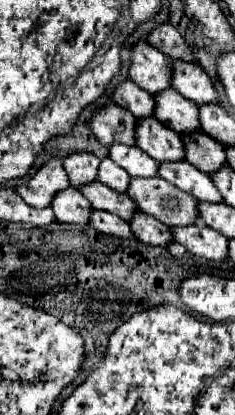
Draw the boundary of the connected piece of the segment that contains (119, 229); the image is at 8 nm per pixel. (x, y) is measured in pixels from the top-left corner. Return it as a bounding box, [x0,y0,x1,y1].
[89,210,135,240]

